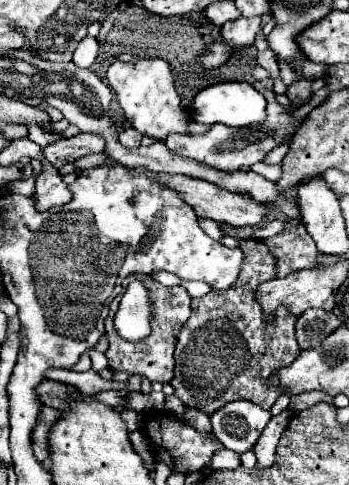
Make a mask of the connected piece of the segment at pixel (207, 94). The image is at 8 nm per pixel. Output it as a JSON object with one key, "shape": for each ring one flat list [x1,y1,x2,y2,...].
{"shape":[[216,83,196,93,192,103,192,119,198,123,214,125,224,123,228,127,248,127,264,121,266,101,250,83]]}

